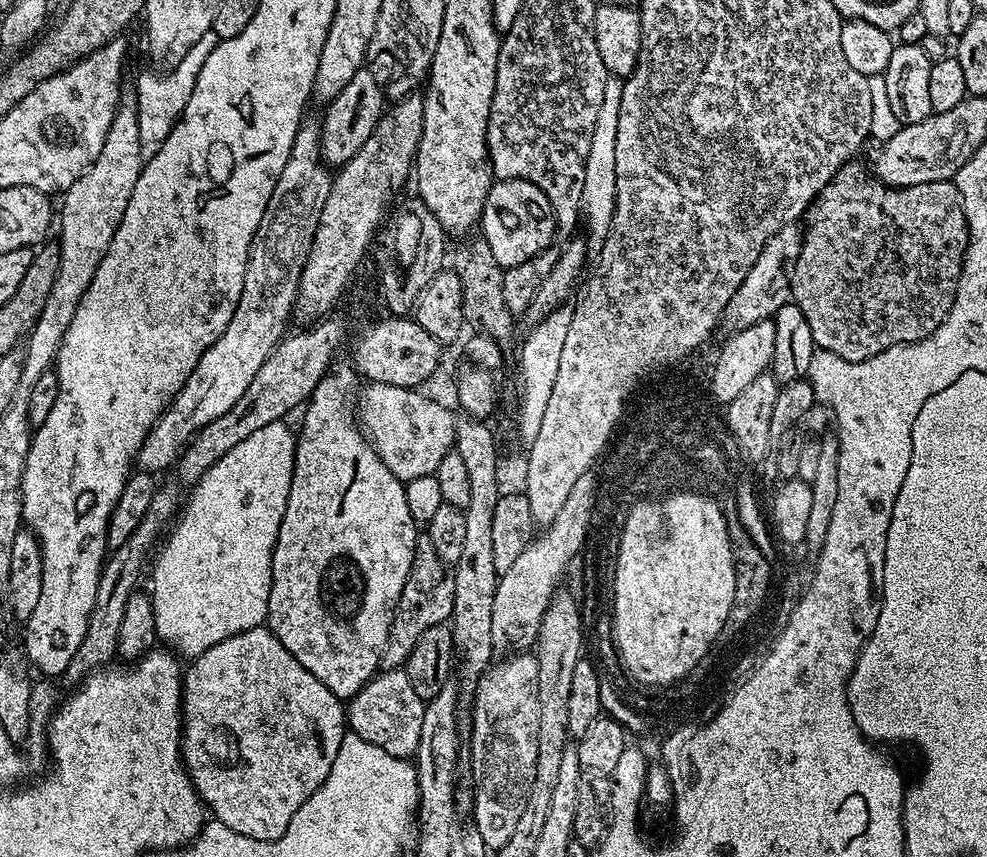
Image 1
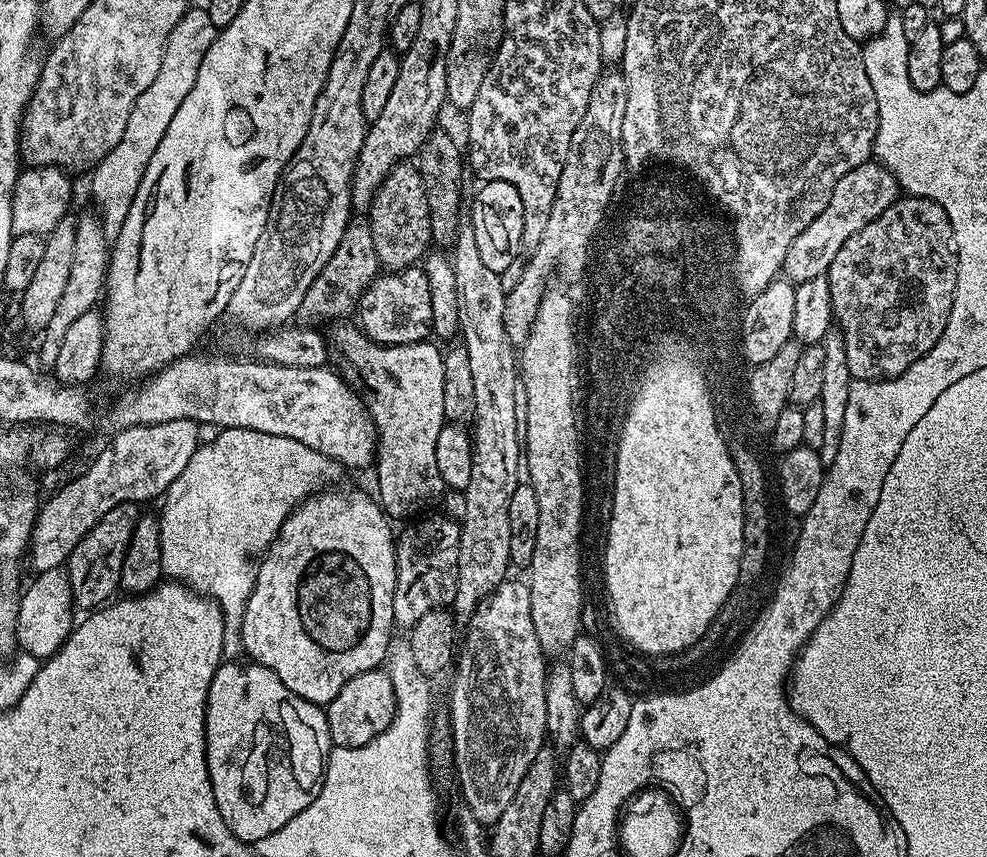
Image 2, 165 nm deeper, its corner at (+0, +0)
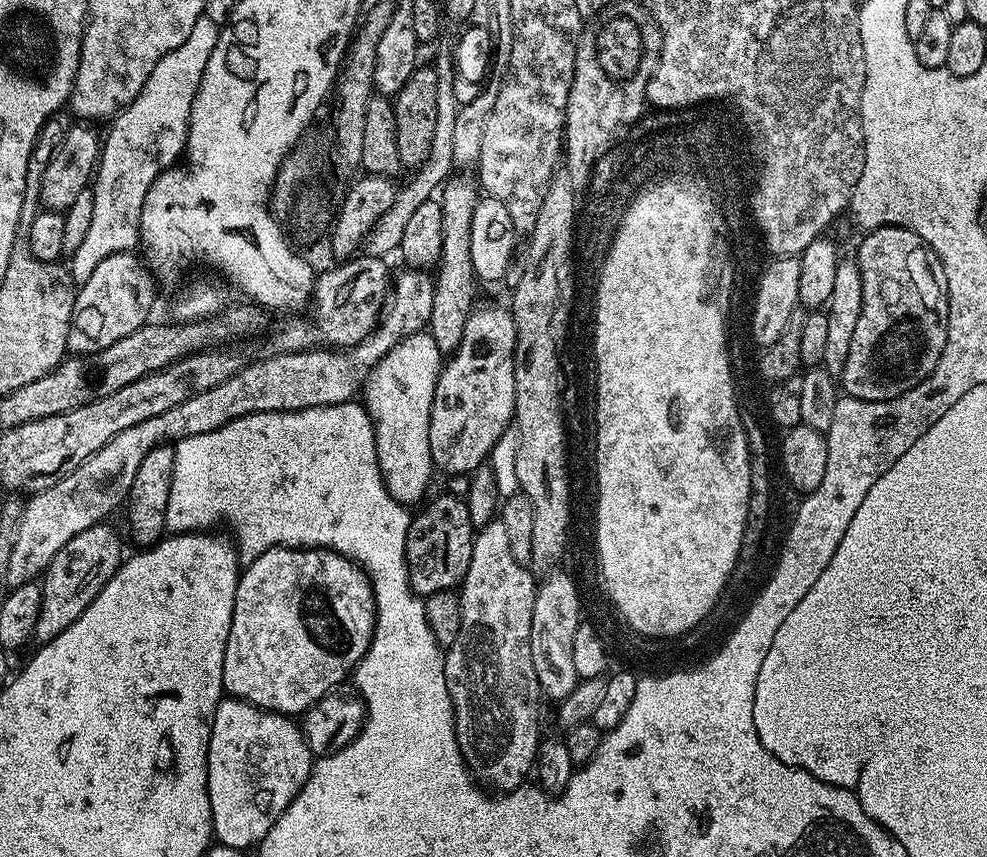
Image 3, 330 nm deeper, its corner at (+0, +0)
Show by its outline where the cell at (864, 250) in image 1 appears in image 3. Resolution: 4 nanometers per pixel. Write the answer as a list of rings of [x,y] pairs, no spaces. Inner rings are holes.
[[[886,226],[871,229],[865,236],[868,237],[854,253],[862,274],[862,314],[858,314],[858,327],[850,342],[850,354],[846,354],[846,366],[838,380],[847,395],[878,404],[920,387],[934,366],[938,366],[948,333],[948,283],[936,251],[918,238],[918,234],[898,226]]]

